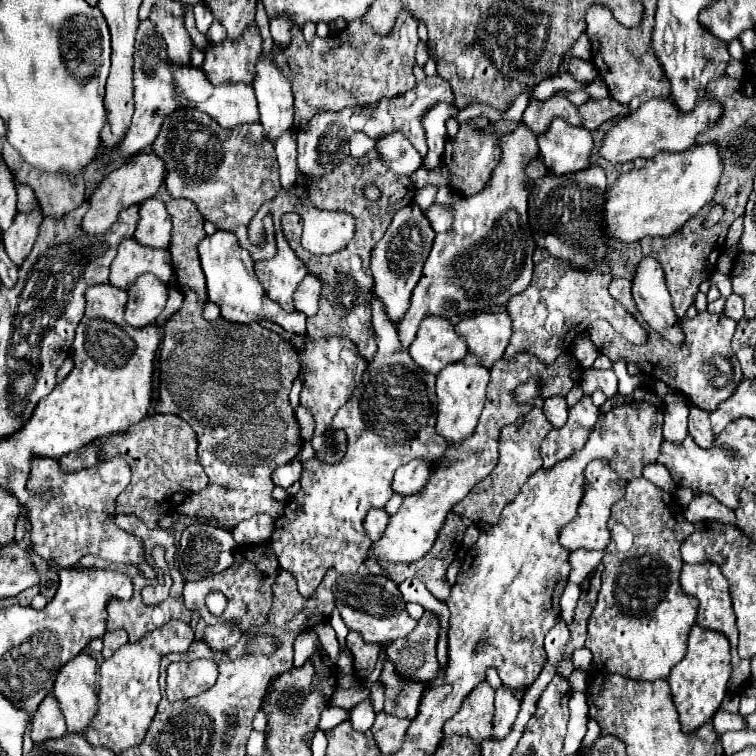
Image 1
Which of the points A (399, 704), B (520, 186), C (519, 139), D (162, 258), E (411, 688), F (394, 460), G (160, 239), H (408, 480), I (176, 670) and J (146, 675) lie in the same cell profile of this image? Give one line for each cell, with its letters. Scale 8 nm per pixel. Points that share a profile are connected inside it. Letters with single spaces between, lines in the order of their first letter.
A E
B C
D
F
G
H
I
J

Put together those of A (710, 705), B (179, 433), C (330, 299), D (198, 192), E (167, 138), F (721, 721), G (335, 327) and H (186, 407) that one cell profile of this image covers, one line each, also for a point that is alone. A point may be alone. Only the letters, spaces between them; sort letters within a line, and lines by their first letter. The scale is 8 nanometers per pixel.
A
B
C G
D E
F
H

